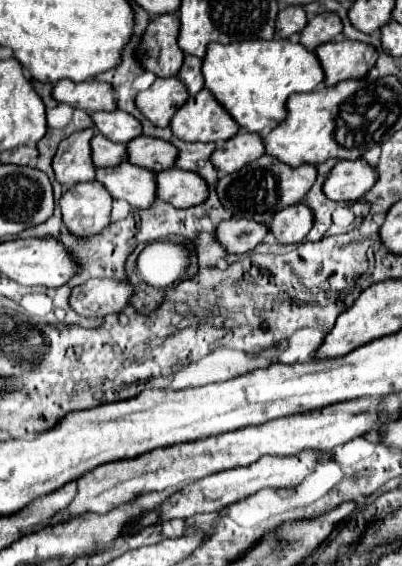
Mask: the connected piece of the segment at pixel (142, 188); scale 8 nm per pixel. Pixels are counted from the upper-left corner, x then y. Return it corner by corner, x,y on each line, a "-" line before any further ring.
122,162
112,168
98,168
96,180
100,180
112,198
122,198
134,208
148,208
156,200
156,174
148,168

